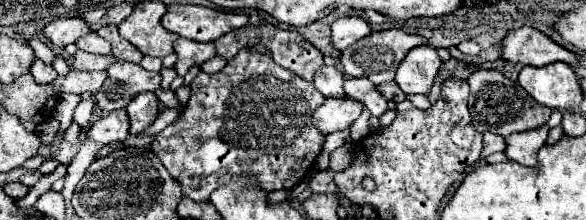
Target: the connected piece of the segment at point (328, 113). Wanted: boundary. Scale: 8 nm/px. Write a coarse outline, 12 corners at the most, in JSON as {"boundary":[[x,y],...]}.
{"boundary":[[327,99],[313,113],[313,125],[329,135],[349,129],[363,103]]}

